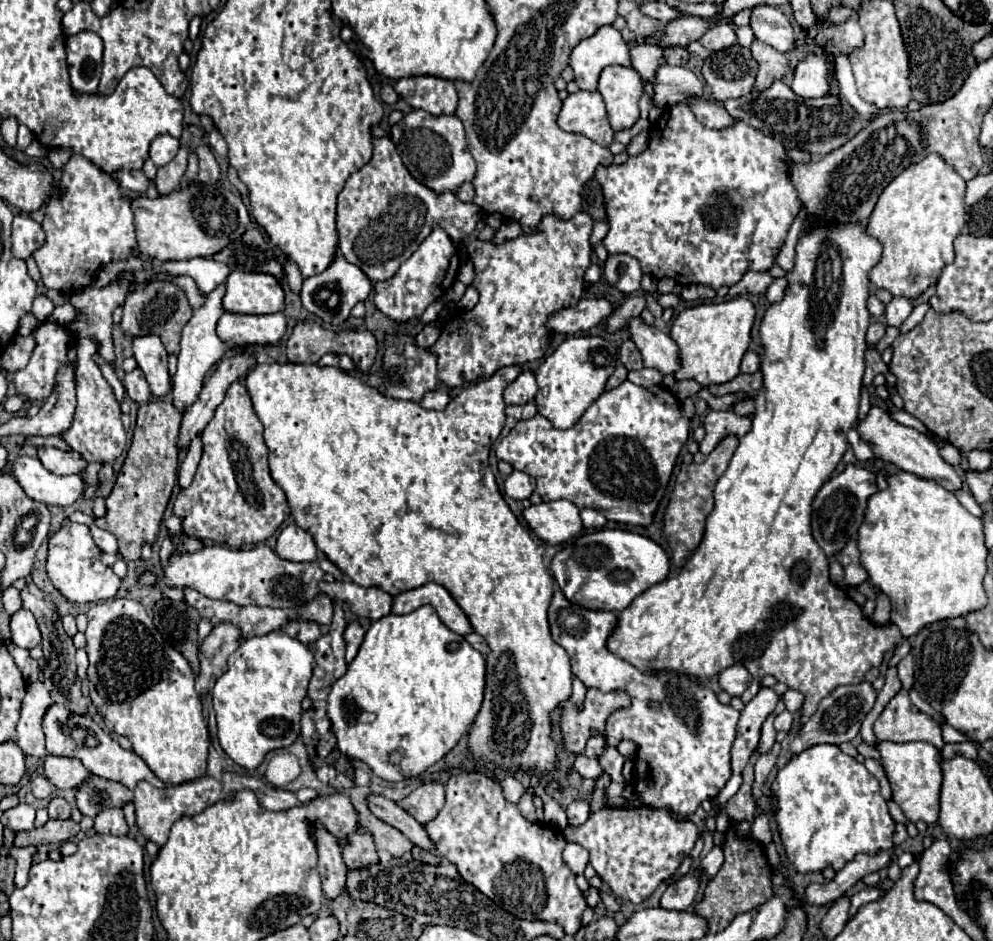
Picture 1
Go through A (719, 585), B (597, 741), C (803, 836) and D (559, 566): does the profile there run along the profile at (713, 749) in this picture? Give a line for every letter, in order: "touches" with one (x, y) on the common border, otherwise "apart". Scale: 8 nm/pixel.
A: touches (639, 667)
B: touches (606, 738)
C: apart
D: touches (581, 605)

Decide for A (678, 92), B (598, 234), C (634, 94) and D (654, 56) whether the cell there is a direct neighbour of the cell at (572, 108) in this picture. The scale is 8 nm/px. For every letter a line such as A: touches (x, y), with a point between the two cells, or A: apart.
A: apart
B: apart
C: touches (606, 111)
D: apart

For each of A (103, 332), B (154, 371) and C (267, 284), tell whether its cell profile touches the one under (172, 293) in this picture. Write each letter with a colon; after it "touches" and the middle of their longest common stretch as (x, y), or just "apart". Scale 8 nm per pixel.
A: touches (125, 297)
B: touches (154, 333)
C: apart

